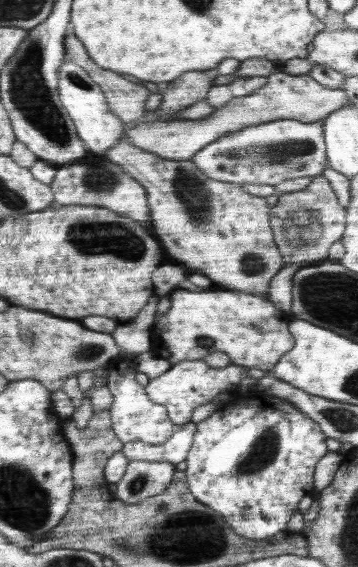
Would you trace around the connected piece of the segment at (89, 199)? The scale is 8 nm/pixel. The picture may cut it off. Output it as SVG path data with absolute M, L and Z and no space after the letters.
M88 156L82 161L58 166L50 187L54 194L55 207L91 205L109 208L112 212L130 217L143 228L154 233L151 210L147 204L147 191L125 172L123 166L111 162L105 156Z

